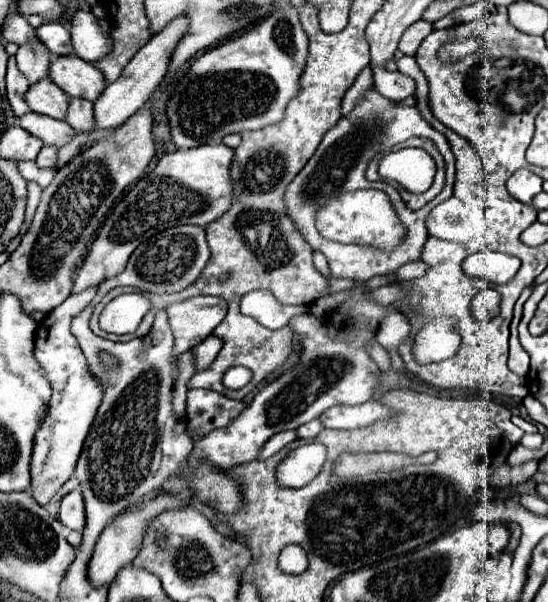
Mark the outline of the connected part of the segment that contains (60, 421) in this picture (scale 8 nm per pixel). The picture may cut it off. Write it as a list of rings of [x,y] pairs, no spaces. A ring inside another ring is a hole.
[[[86,288],[80,294],[68,296],[58,308],[54,308],[38,324],[38,330],[36,330],[34,358],[38,360],[40,368],[44,370],[44,376],[50,382],[52,396],[48,400],[46,416],[34,434],[34,450],[32,450],[32,462],[30,462],[30,474],[32,474],[30,494],[38,504],[44,504],[44,506],[60,490],[60,486],[72,476],[82,444],[88,436],[88,430],[102,402],[102,392],[104,392],[102,382],[90,372],[88,362],[78,342],[74,340],[74,334],[70,332],[72,318],[90,304],[94,294],[96,294],[96,288]]]

